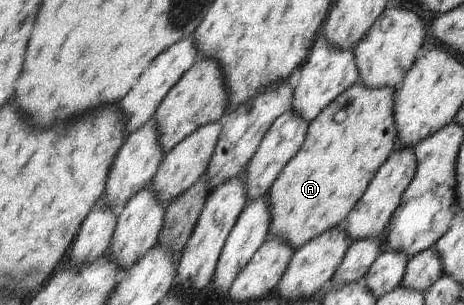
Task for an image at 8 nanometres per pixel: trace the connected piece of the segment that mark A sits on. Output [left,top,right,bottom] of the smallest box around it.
[269,81,396,250]

